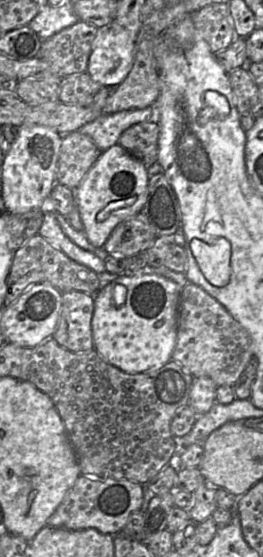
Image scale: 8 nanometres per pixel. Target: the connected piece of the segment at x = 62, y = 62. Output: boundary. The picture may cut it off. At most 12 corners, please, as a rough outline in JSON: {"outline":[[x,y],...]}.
{"outline":[[78,21],[42,41],[58,76],[86,73],[98,31]]}

